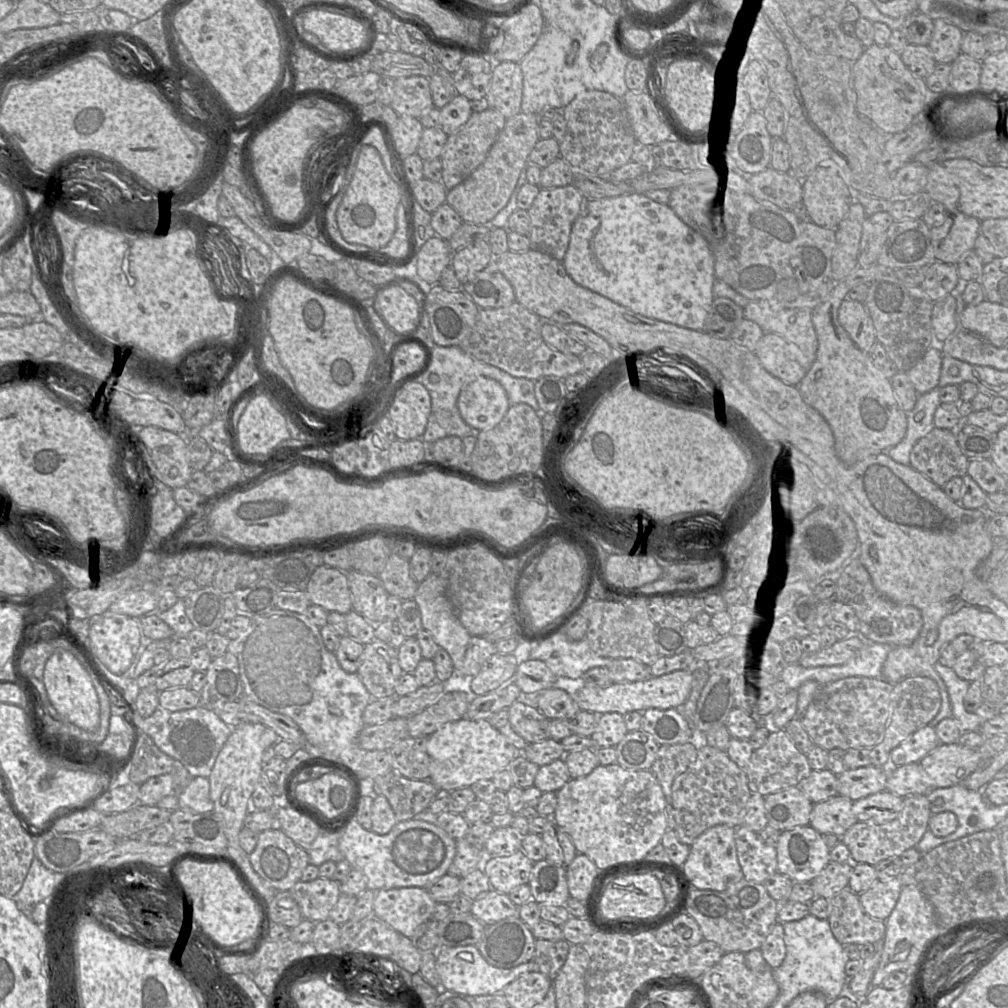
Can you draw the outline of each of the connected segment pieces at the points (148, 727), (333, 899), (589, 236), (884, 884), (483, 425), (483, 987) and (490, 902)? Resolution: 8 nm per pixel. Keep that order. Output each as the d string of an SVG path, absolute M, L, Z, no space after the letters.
M159 706L149 717L140 716L135 710L132 719L162 752L181 762L193 777L209 777L219 752L233 730L214 711L202 706L174 712Z
M325 878L298 881L289 891L297 901L302 917L314 923L329 918L341 895L339 882Z
M642 193L585 201L580 216L572 226L568 248L562 263L567 274L578 285L598 293L637 314L696 331L703 329L714 300L712 289L716 279L714 272L715 259L708 244L696 231L685 224L668 205L657 203Z
M899 875L878 879L871 888L859 894L861 906L870 917L886 920L897 903L902 887Z
M478 377L465 385L457 405L463 420L476 431L495 427L511 406L503 386L487 377Z
M476 945L439 948L436 952L436 971L441 980L441 989L461 995L500 994L508 984L519 976L536 970L534 961L528 961L512 968L494 967L482 957Z
M490 889L484 895L472 901L470 913L484 925L491 925L509 917L518 916L518 909L519 907L510 900L508 894Z

